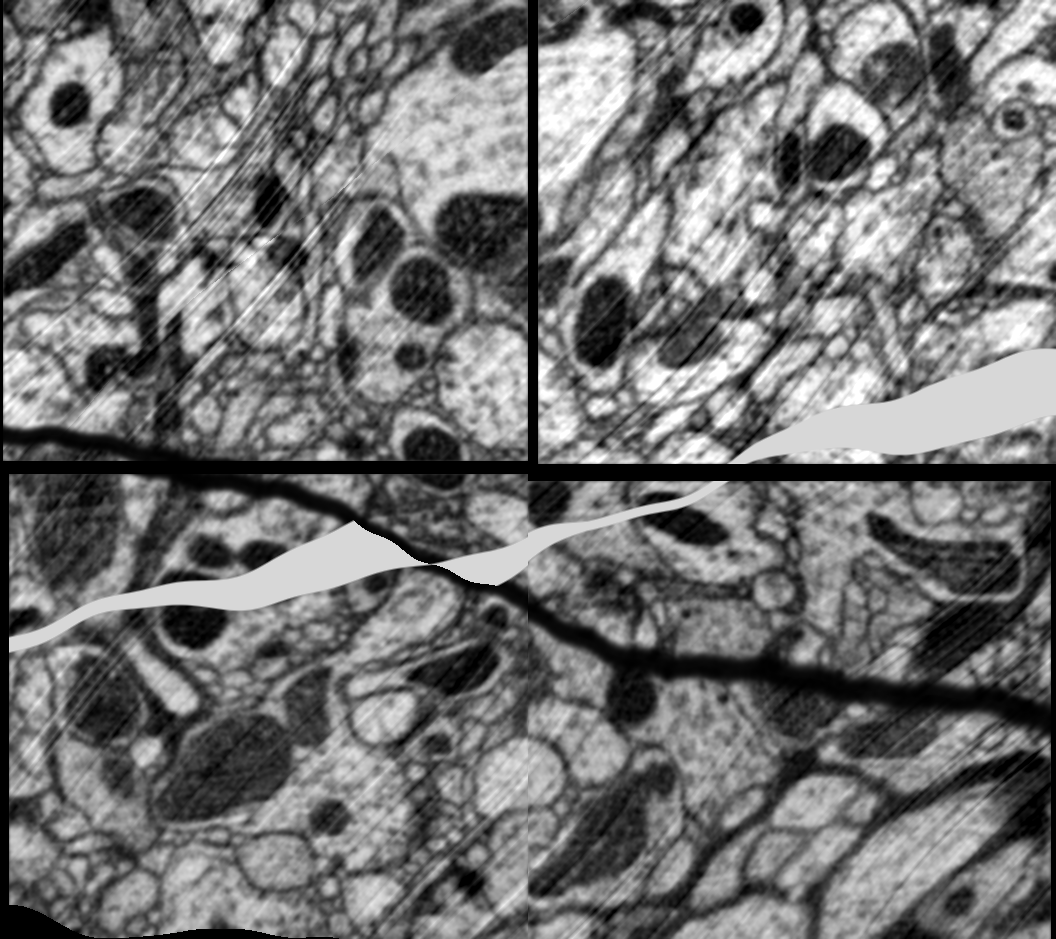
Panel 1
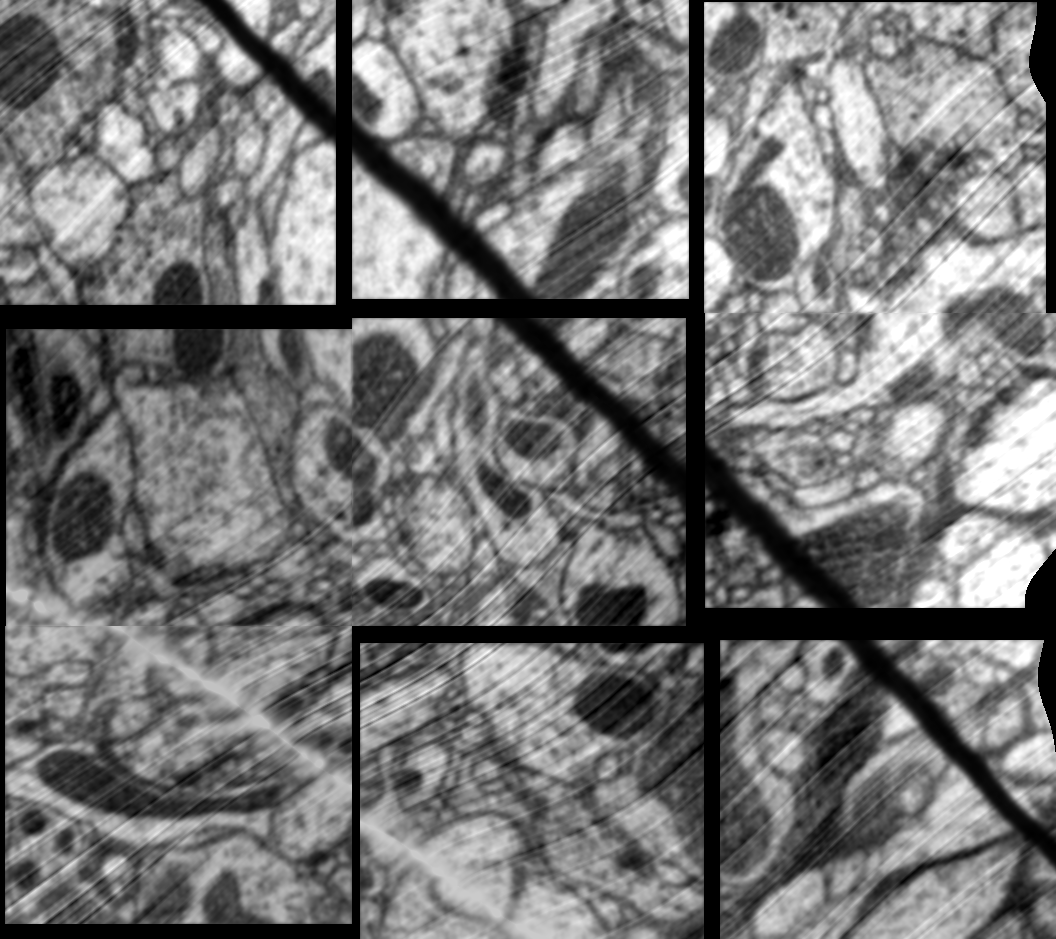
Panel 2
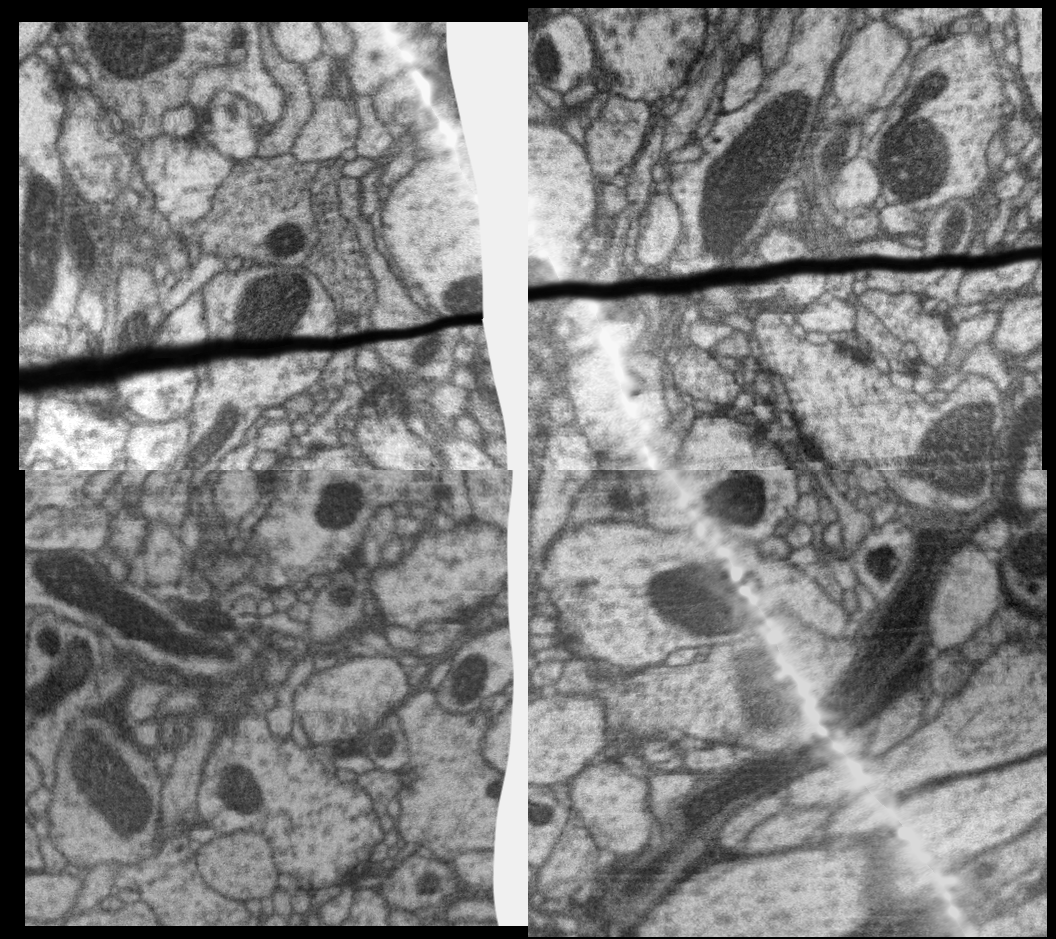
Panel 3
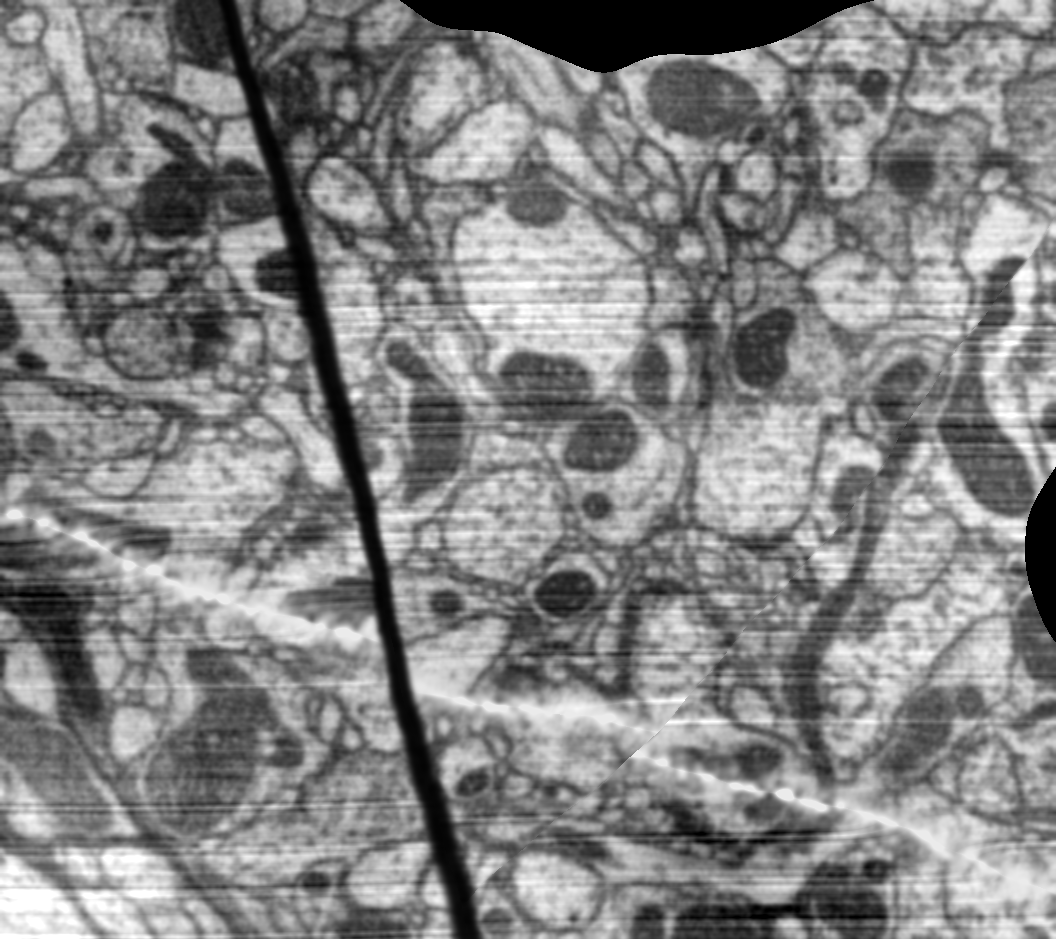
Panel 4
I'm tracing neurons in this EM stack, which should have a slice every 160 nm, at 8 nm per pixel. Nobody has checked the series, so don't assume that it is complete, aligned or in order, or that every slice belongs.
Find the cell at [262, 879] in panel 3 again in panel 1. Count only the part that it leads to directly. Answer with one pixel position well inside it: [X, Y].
[284, 860]

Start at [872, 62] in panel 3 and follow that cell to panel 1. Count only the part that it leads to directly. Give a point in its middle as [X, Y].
[879, 49]

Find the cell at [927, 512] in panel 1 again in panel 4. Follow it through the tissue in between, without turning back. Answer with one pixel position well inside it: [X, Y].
[120, 477]

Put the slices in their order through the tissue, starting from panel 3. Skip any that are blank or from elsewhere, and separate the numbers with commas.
3, 2, 4, 1

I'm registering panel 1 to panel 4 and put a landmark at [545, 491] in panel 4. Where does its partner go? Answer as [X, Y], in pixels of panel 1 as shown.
[476, 354]

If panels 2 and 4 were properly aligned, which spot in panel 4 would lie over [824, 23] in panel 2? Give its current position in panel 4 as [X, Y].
[89, 9]

